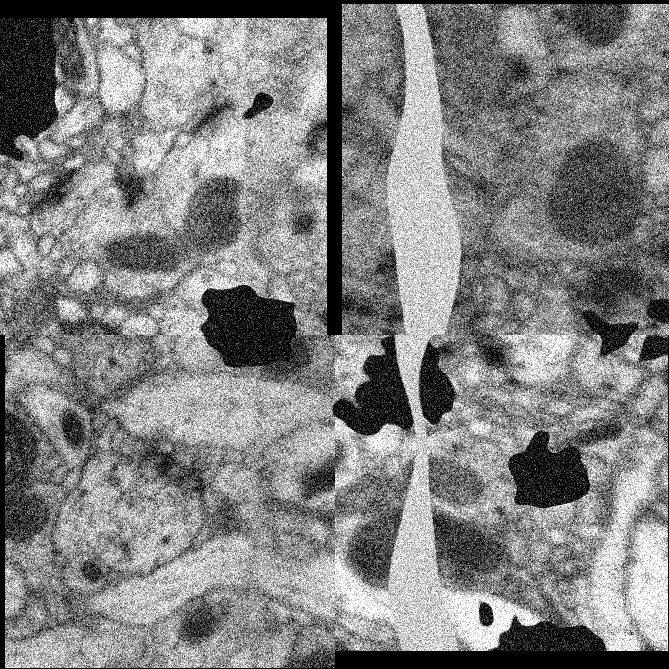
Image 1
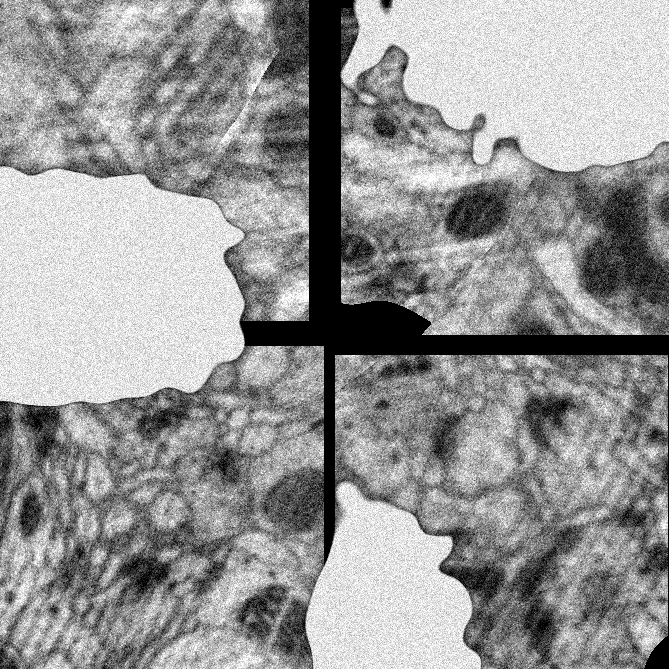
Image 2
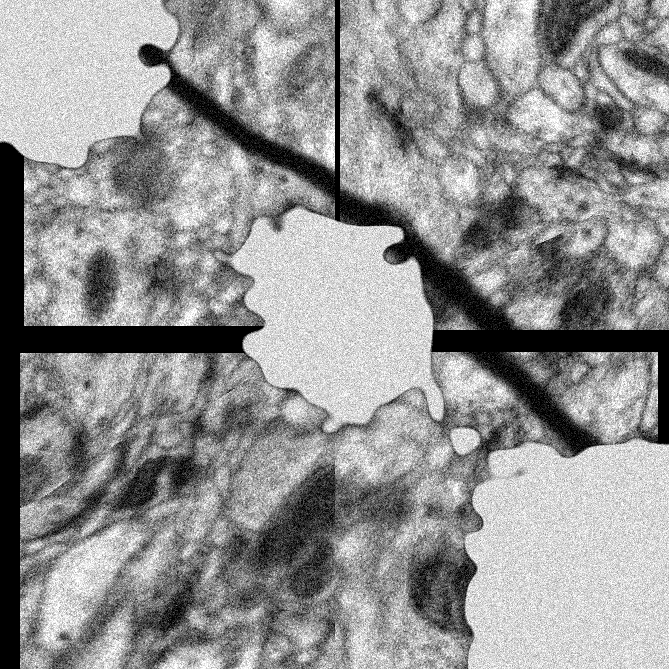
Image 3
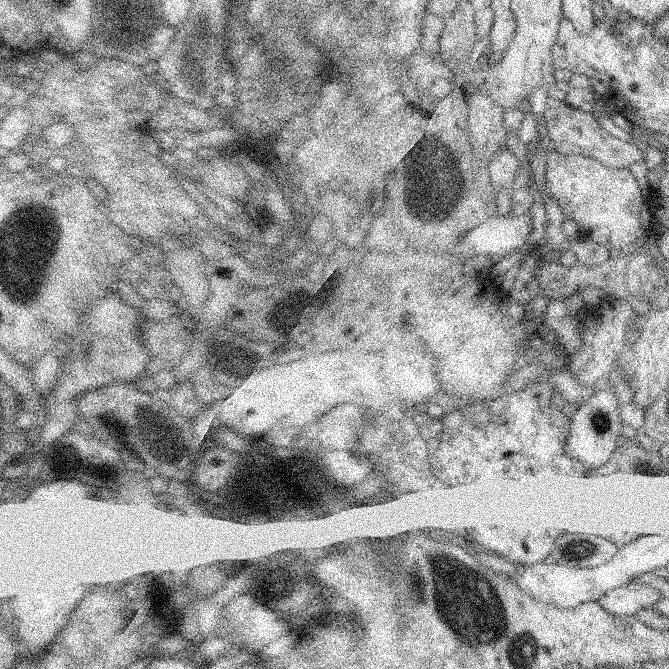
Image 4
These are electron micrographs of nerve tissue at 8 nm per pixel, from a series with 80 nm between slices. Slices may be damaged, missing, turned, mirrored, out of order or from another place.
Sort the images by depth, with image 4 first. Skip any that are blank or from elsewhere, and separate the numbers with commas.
4, 3, 2, 1

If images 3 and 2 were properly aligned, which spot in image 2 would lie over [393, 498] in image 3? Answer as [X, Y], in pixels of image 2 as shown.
[551, 178]

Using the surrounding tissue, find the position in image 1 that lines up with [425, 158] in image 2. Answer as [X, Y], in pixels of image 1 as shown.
[135, 583]

